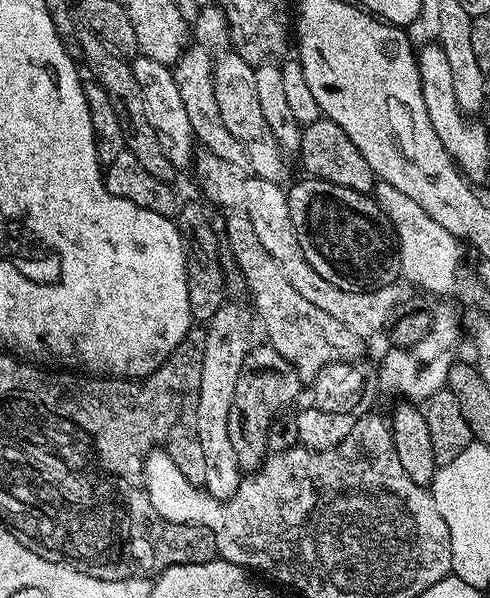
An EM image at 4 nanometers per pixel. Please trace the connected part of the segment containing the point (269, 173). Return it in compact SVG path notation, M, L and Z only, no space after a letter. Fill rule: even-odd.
M233 49L227 50L214 61L214 88L216 89L216 105L220 105L220 118L228 133L244 145L244 153L248 153L249 170L264 181L276 184L283 182L286 175L287 156L276 141L272 129L268 129L268 121L264 121L264 112L260 109L260 100L256 94L255 64L244 61Z

